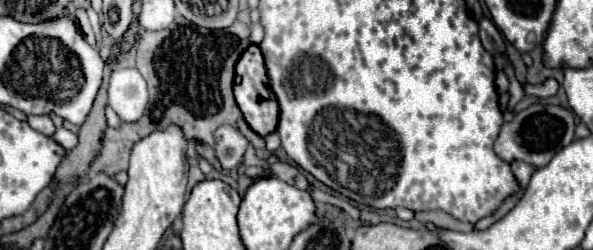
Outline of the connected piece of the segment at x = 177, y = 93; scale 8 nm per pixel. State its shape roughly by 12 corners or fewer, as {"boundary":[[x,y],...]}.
{"boundary":[[183,17],[143,31],[149,111],[105,131],[91,171],[127,171],[133,145],[171,125],[215,147],[249,25]]}

